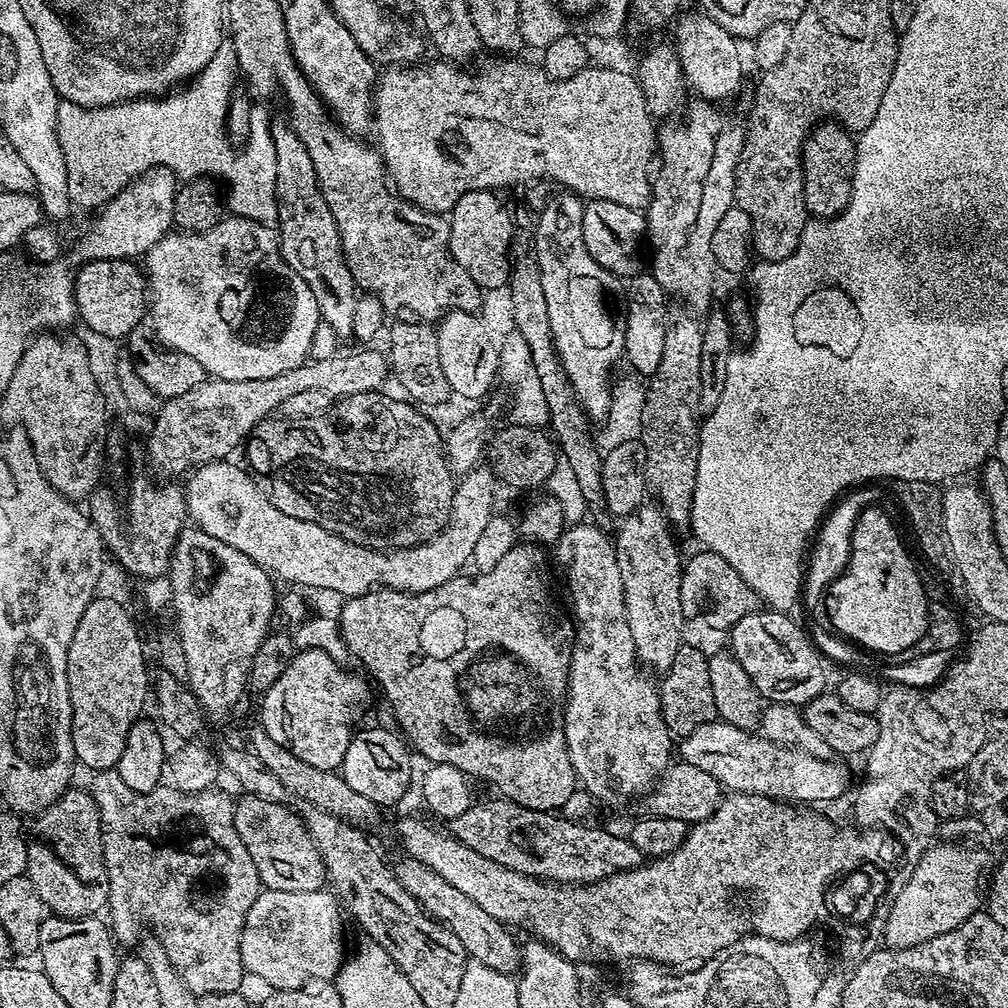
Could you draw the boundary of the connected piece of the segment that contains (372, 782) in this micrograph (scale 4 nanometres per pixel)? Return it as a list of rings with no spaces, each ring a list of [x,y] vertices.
[[[368,728],[365,732],[357,731],[346,750],[346,758],[342,765],[344,780],[350,782],[350,786],[354,786],[358,794],[366,794],[366,798],[370,798],[378,806],[402,799],[412,784],[413,753],[409,745],[401,740],[384,728]]]

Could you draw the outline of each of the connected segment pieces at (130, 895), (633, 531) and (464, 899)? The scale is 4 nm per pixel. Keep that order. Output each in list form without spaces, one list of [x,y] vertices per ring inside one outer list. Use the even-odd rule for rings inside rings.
[[[106,768],[95,773],[96,776],[90,785],[90,791],[94,802],[98,808],[100,815],[100,841],[104,844],[104,869],[108,875],[108,903],[106,905],[106,916],[112,919],[110,923],[110,932],[114,937],[115,943],[132,944],[140,936],[144,924],[156,928],[155,939],[160,947],[166,950],[166,954],[170,958],[170,962],[176,967],[176,973],[183,978],[186,986],[191,992],[197,994],[211,994],[214,992],[240,992],[244,976],[246,977],[246,969],[242,962],[242,954],[240,953],[240,939],[242,938],[242,930],[246,922],[246,914],[250,910],[250,906],[254,906],[254,902],[260,896],[262,885],[260,875],[254,866],[254,858],[250,858],[250,850],[246,850],[246,846],[242,842],[242,838],[236,829],[234,822],[234,814],[236,809],[233,801],[227,800],[220,792],[215,790],[207,790],[202,792],[184,792],[175,786],[157,786],[149,792],[139,792],[138,790],[130,790],[130,786],[126,786],[126,782],[122,782],[119,771],[116,768]]]
[[[645,503],[639,511],[623,521],[624,529],[620,532],[618,548],[628,571],[624,578],[625,610],[636,643],[637,657],[652,668],[666,670],[670,662],[674,662],[674,654],[678,654],[682,647],[680,635],[684,632],[686,609],[680,601],[682,559],[676,549],[676,540],[668,529],[670,520],[653,504]]]
[[[408,854],[402,856],[401,860],[395,861],[394,864],[396,877],[402,882],[402,886],[406,886],[406,890],[410,890],[410,894],[432,916],[456,931],[458,942],[462,942],[465,952],[471,959],[486,962],[486,966],[494,966],[494,970],[507,976],[521,971],[522,944],[519,939],[516,941],[504,929],[506,927],[505,921],[486,914],[486,910],[482,910],[482,906],[478,906],[478,902],[474,902],[466,894],[462,894],[462,890],[454,887],[445,876],[439,876],[433,868],[428,867],[423,861],[413,860]]]

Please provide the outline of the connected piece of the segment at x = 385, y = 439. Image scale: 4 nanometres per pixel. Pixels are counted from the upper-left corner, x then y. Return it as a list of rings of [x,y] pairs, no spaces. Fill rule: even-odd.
[[[380,390],[360,392],[341,399],[338,404],[340,417],[337,418],[336,424],[320,424],[317,426],[316,432],[311,432],[308,428],[288,428],[287,422],[289,423],[289,421],[287,419],[284,421],[276,420],[277,418],[265,418],[253,428],[251,439],[246,444],[248,460],[252,463],[251,471],[259,477],[258,483],[274,507],[288,515],[293,515],[294,518],[319,521],[325,526],[341,524],[342,527],[349,528],[350,531],[357,532],[360,536],[384,535],[388,546],[399,546],[401,549],[421,544],[444,528],[454,507],[454,500],[452,500],[454,473],[449,464],[449,457],[446,455],[446,444],[442,439],[442,432],[440,434],[436,429],[435,422],[430,417],[420,416],[419,410],[414,405],[407,404],[404,400],[395,400],[392,396],[383,396],[383,394],[384,392]]]

